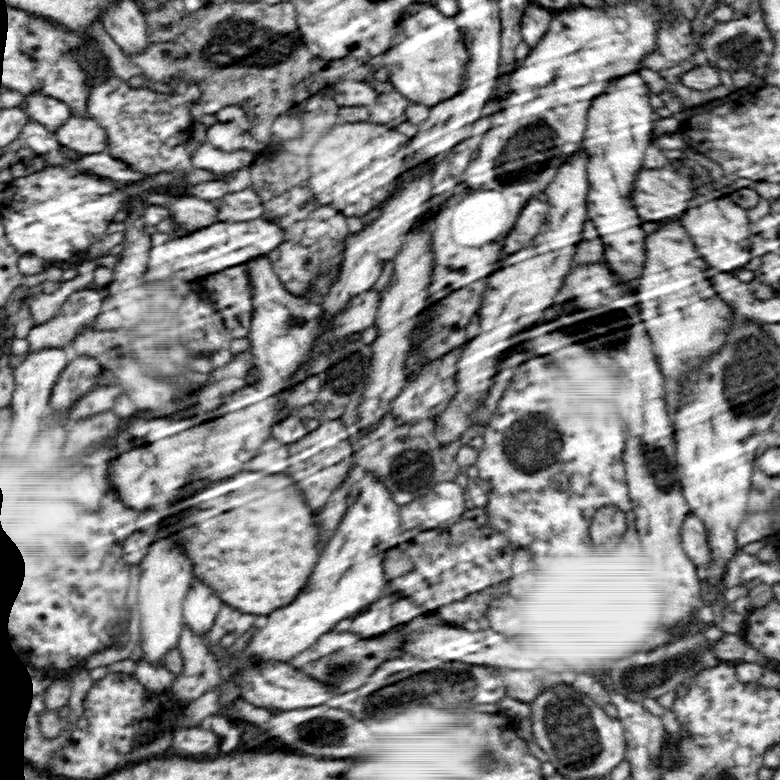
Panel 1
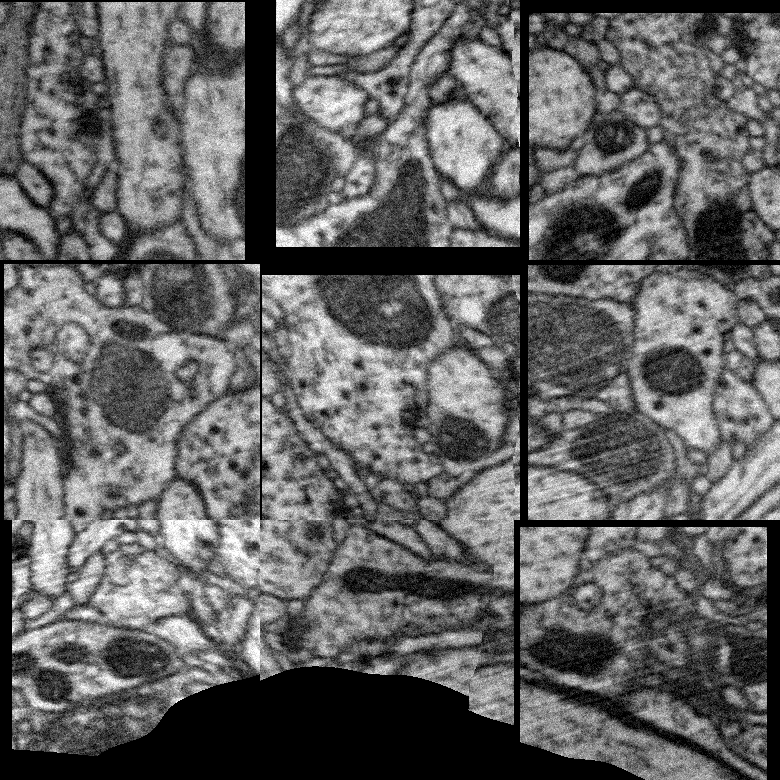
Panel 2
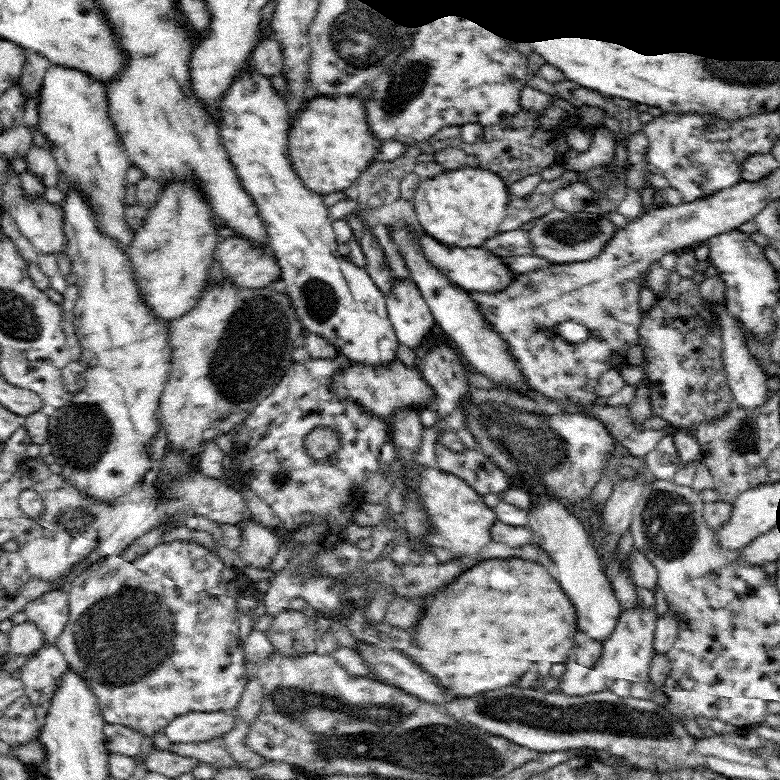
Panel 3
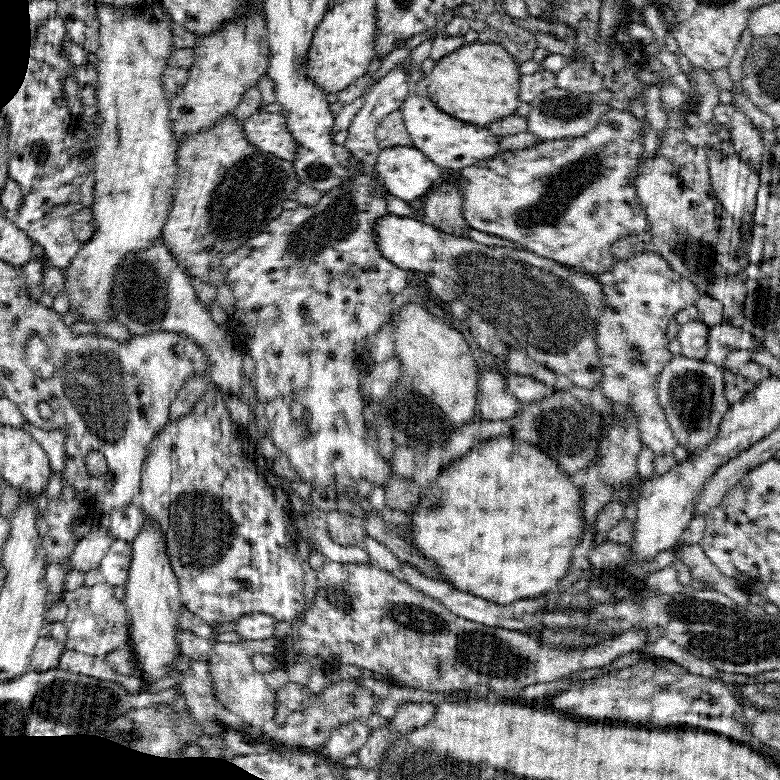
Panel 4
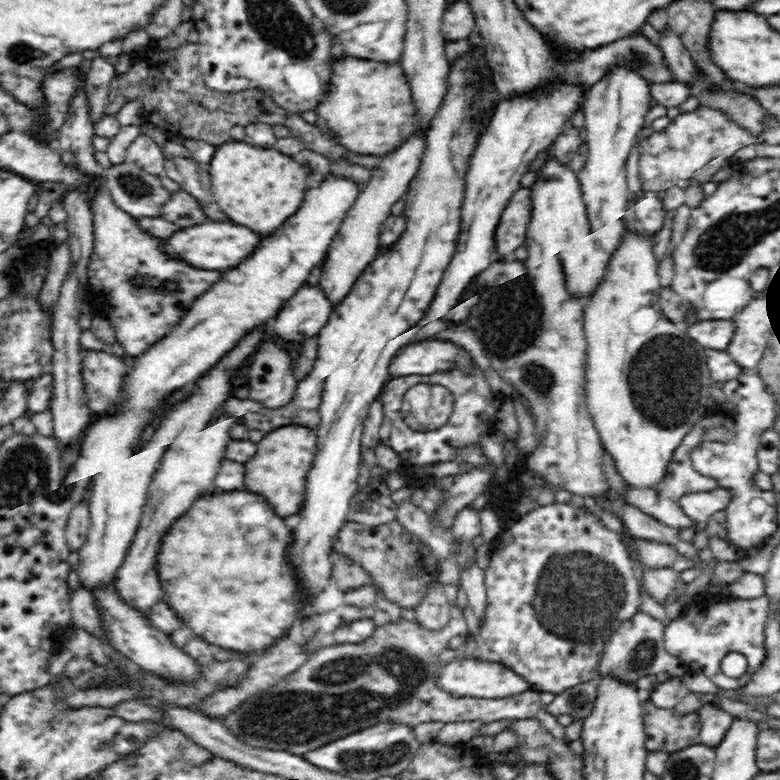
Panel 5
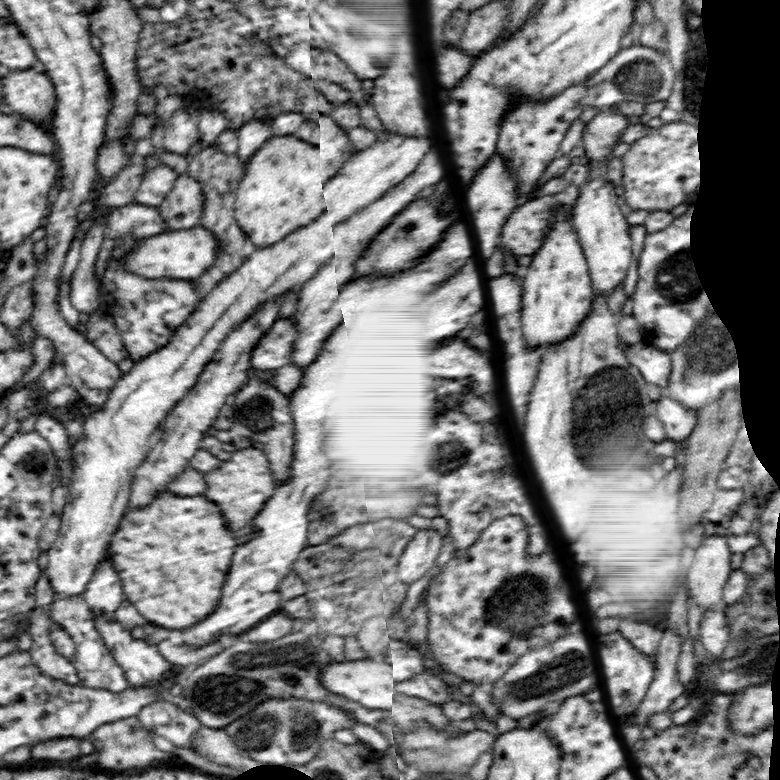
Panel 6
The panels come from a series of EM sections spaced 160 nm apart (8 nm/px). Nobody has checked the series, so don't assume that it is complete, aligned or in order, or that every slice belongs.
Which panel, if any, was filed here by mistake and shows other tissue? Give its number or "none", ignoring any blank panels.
none

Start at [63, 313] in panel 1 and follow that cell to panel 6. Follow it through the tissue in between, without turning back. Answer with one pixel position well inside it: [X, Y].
[20, 267]

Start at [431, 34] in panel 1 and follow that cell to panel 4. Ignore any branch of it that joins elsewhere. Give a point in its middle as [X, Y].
[345, 45]

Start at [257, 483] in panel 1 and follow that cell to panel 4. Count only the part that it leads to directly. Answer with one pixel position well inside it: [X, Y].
[501, 530]

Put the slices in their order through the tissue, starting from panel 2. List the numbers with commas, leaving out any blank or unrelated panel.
2, 4, 3, 5, 6, 1

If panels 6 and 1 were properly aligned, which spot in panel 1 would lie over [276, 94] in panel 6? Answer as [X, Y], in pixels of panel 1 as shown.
[304, 83]

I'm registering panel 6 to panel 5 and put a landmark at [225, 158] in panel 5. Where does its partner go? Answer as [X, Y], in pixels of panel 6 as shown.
[269, 139]

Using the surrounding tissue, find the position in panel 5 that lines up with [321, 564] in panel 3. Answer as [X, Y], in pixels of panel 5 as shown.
[416, 514]

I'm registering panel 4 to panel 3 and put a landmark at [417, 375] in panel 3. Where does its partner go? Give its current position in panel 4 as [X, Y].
[422, 241]

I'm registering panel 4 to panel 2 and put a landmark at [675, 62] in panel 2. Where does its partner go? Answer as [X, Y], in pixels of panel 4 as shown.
[607, 31]

